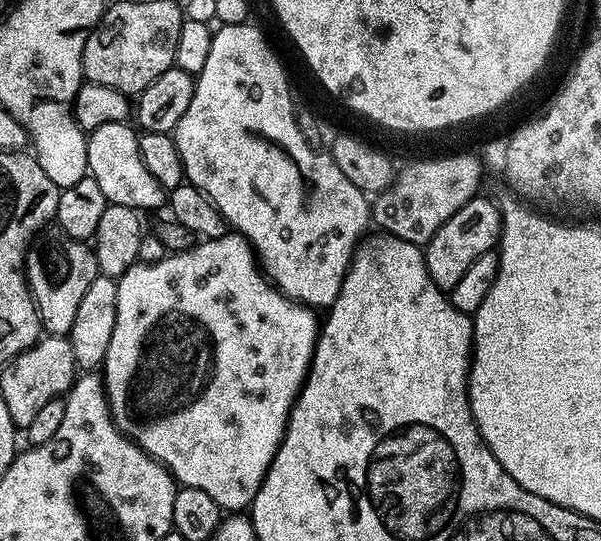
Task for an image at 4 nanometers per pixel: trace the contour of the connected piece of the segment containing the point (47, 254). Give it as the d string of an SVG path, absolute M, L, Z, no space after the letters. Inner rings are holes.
M43 232L32 241L28 251L25 269L27 287L35 301L42 329L51 336L70 335L81 296L89 289L89 284L100 277L95 251L87 242L78 242L62 232Z

